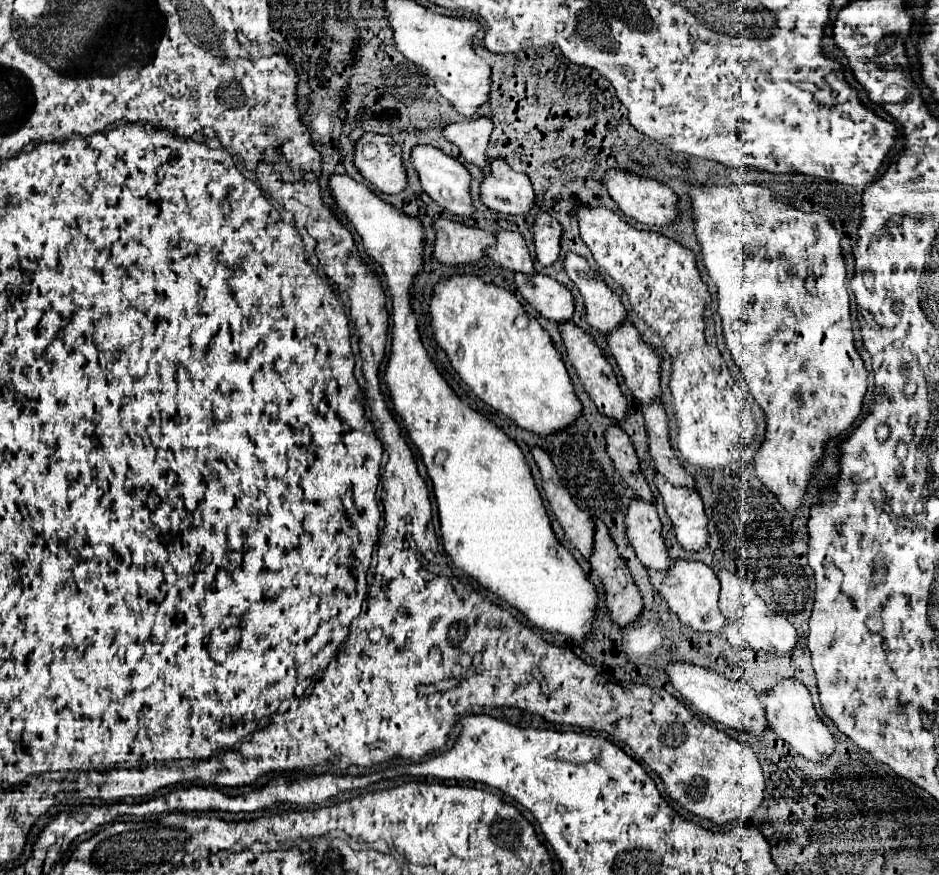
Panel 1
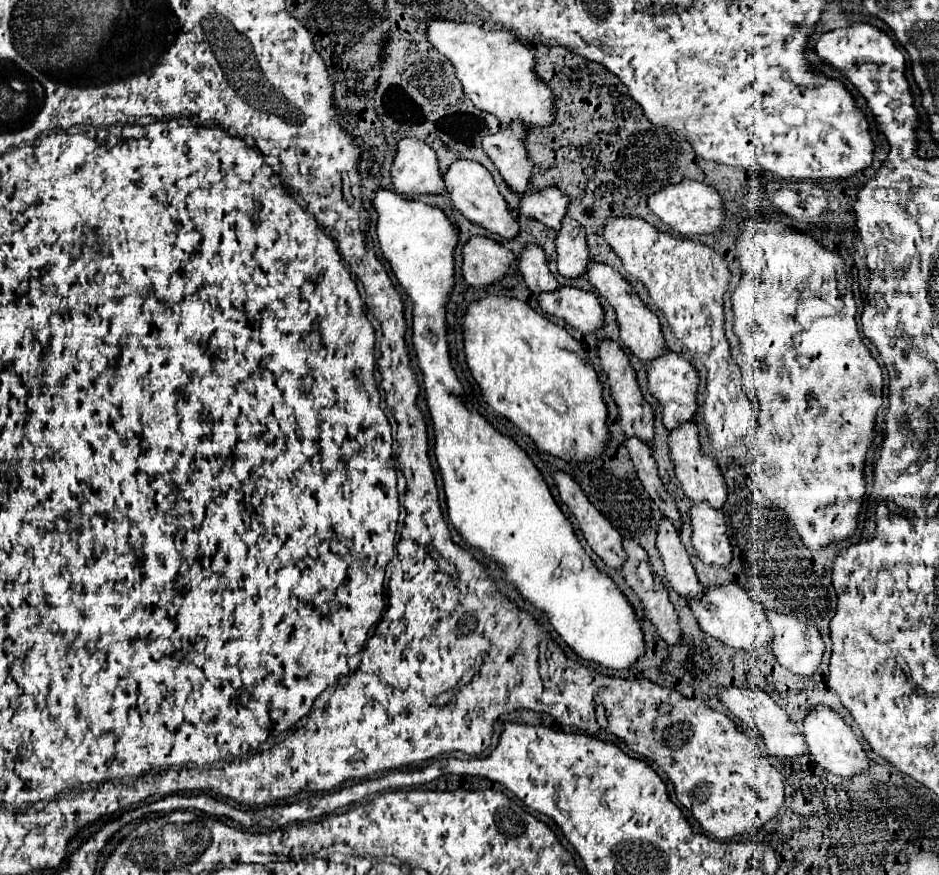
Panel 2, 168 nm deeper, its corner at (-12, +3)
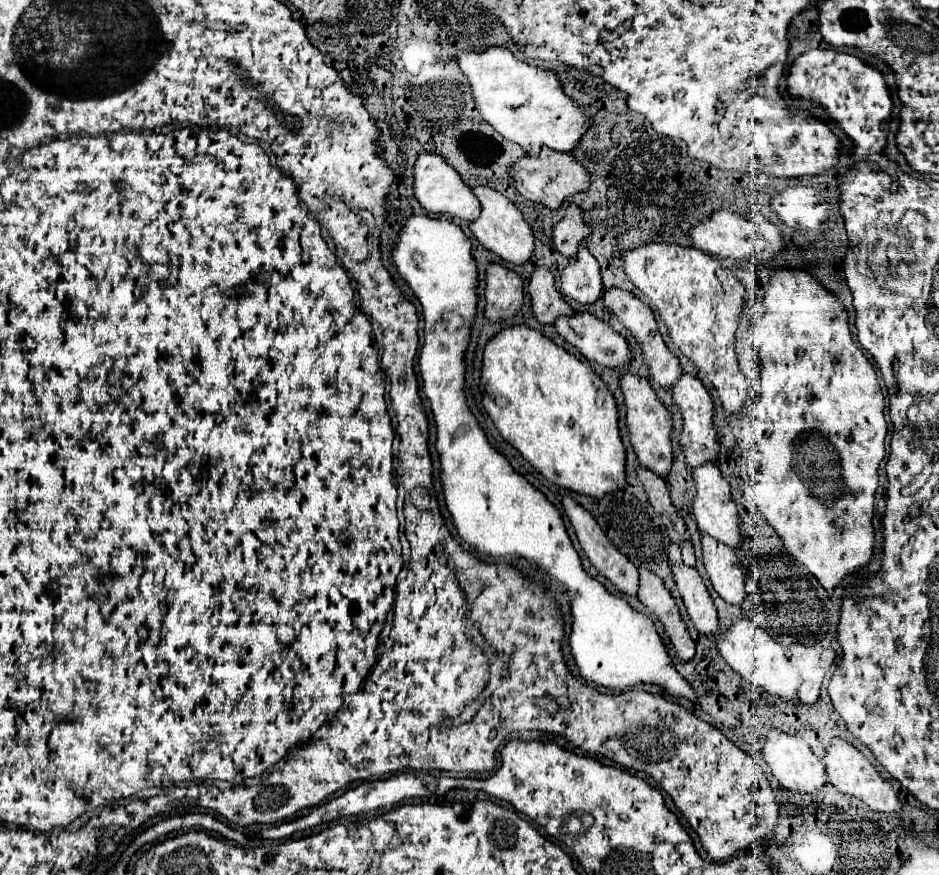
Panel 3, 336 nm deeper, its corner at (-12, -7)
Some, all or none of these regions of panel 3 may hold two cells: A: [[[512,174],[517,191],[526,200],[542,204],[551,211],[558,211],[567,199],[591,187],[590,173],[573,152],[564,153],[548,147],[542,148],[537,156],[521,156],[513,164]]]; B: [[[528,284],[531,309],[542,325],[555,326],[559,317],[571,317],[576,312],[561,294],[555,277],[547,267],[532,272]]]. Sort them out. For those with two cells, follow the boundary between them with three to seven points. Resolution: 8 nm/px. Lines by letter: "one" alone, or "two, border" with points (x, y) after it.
A: one
B: one

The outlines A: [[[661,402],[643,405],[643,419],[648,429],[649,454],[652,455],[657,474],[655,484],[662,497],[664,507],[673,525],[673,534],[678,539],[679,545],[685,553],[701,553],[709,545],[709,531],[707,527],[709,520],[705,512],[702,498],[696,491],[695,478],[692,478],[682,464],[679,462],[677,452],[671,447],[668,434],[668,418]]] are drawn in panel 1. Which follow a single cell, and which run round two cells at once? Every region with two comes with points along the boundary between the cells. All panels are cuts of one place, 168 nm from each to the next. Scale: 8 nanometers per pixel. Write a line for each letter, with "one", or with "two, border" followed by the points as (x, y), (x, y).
A: two, border (657, 473), (674, 485), (695, 491)

